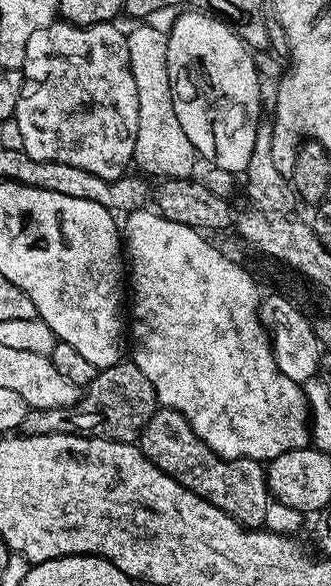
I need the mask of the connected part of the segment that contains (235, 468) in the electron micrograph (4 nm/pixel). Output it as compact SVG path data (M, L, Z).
M160 406L154 412L154 416L150 416L146 428L142 428L138 445L143 454L159 470L166 472L166 476L178 480L178 484L182 484L182 488L190 488L190 492L202 496L202 500L214 504L214 508L222 508L222 512L226 512L226 516L238 520L243 526L249 528L263 527L270 495L268 492L268 476L261 463L249 458L223 458L218 456L199 438L194 432L194 428L190 428L190 424L186 420L186 416L182 416L182 412L174 412L174 408L166 408L165 406Z

